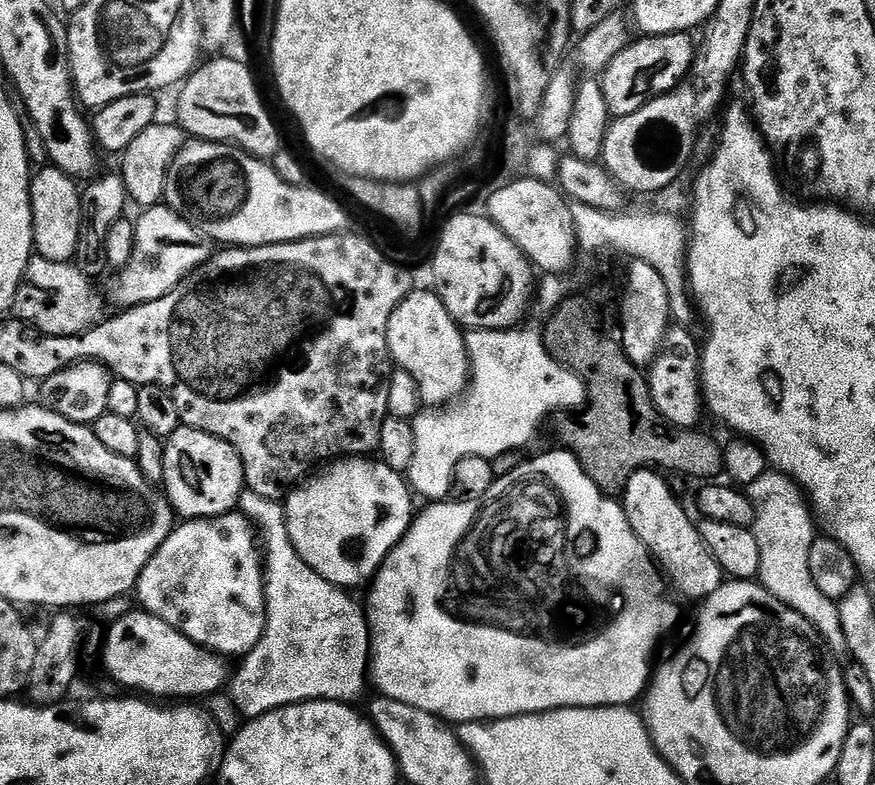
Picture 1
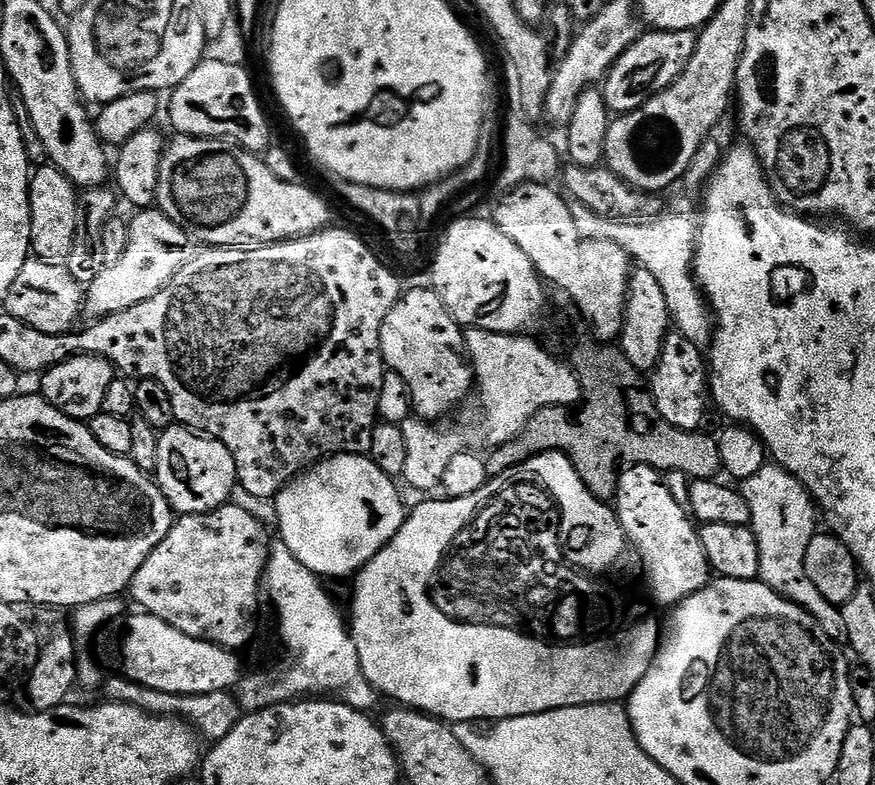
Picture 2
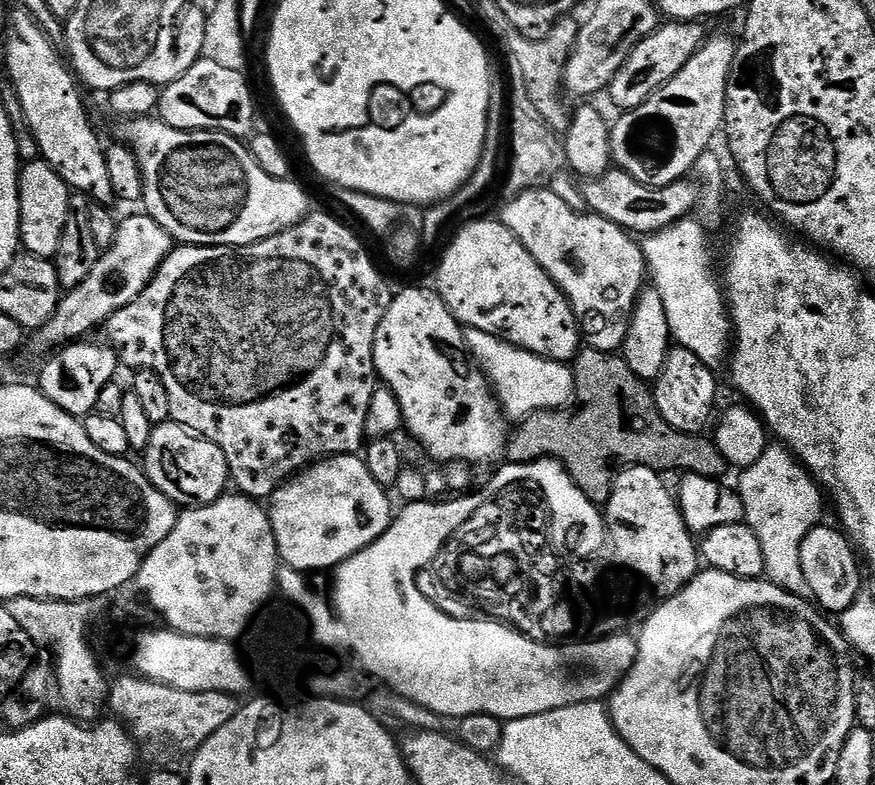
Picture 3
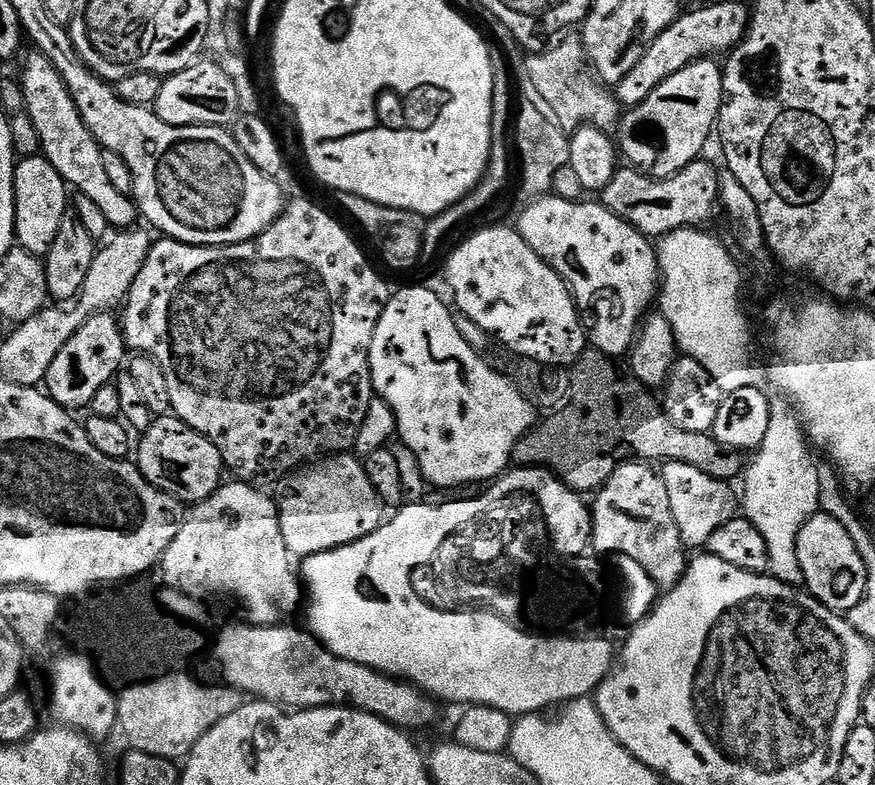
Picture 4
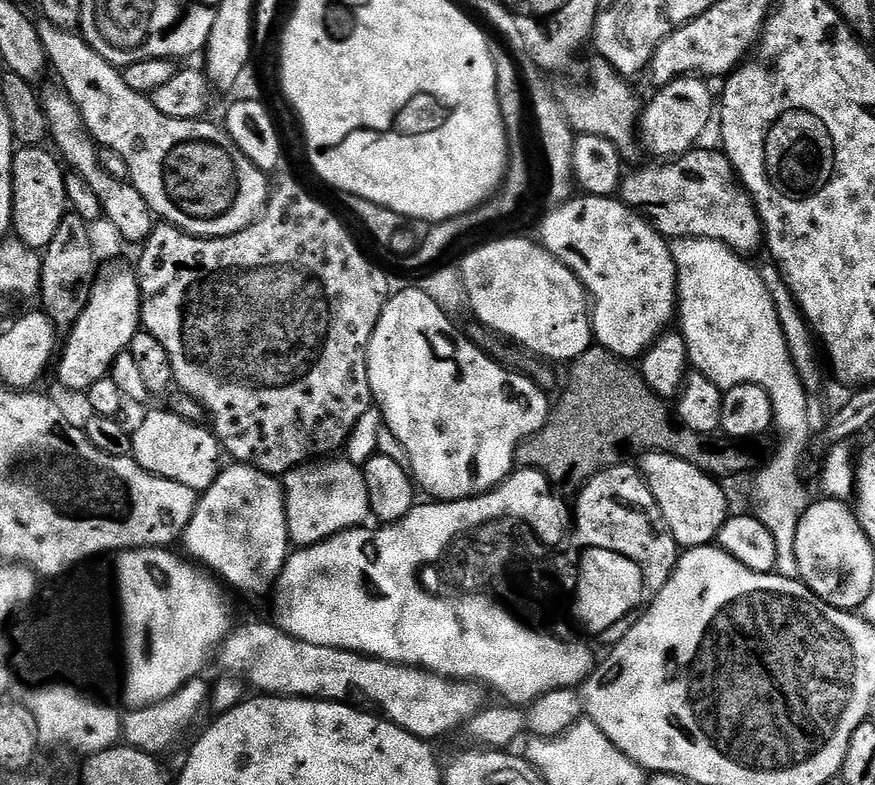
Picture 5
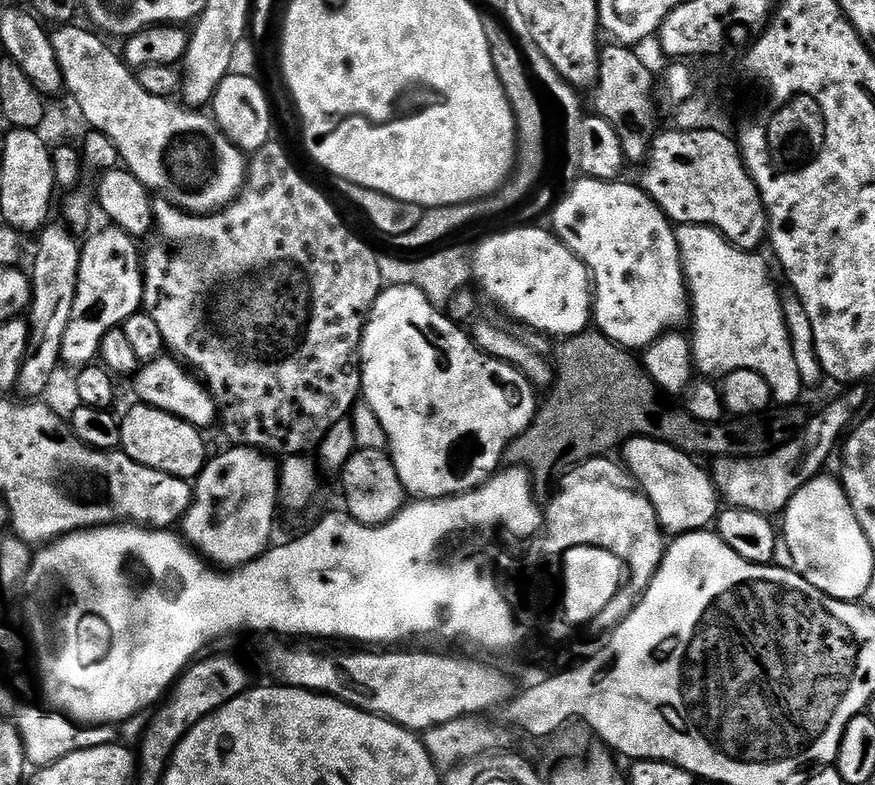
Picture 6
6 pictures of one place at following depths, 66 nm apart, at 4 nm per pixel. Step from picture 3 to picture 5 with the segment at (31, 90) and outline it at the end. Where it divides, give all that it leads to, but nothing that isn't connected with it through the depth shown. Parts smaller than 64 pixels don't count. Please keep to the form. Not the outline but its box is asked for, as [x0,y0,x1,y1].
[39,86,154,245]

